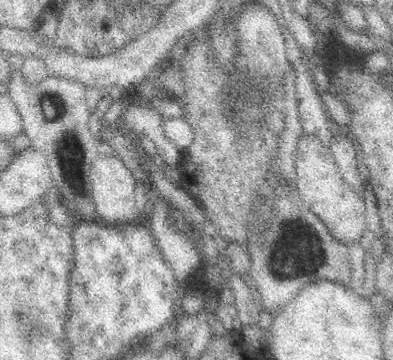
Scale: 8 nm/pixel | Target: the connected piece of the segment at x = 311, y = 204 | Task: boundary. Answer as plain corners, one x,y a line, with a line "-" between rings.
302,134
295,151
295,177
304,204
324,223
330,236
347,248
360,244
369,226
365,202
342,180
330,148

